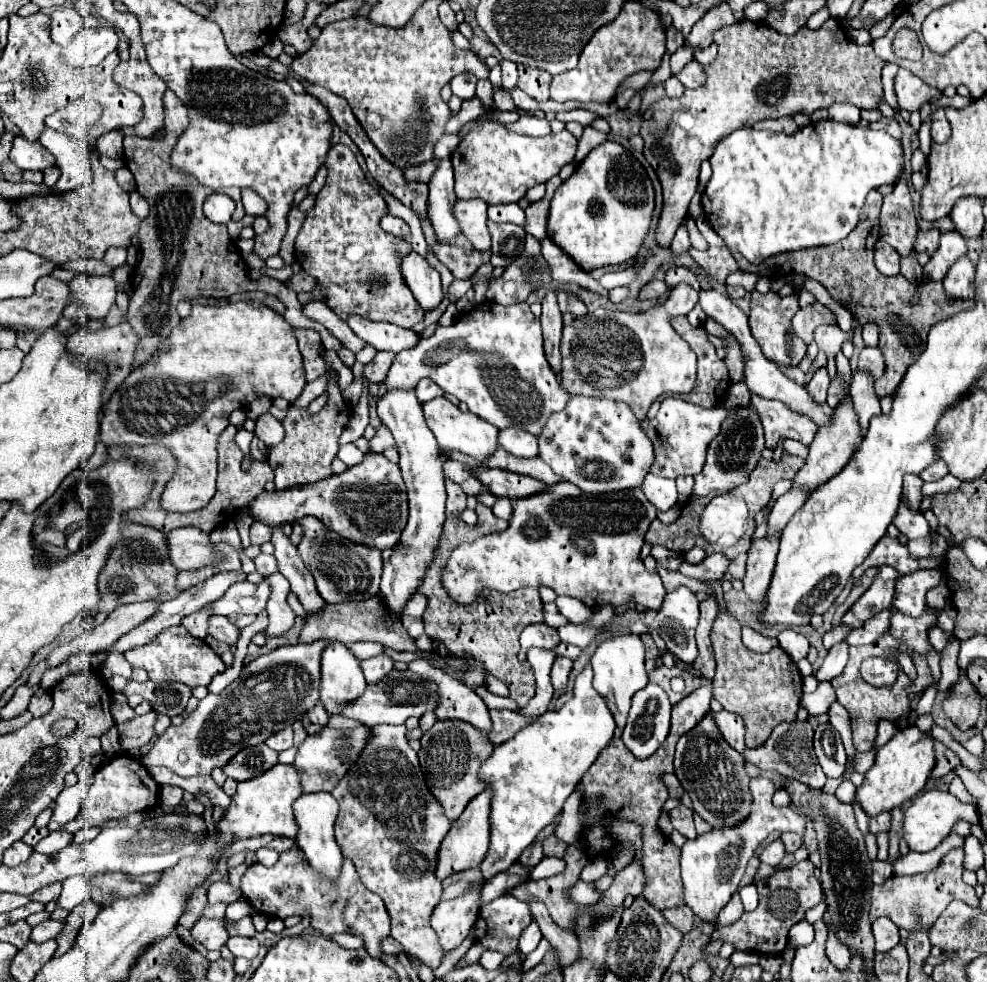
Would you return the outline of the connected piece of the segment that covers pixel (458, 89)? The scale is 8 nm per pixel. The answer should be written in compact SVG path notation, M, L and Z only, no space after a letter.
M461 73L451 79L451 91L453 91L453 95L457 95L461 99L471 99L475 95L475 83L477 83L475 75Z

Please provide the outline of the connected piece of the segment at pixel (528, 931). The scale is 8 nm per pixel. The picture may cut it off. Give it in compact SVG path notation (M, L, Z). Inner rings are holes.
M533 921L530 925L523 931L523 937L519 939L518 948L521 951L521 955L529 955L541 941L541 931L539 931L539 925Z

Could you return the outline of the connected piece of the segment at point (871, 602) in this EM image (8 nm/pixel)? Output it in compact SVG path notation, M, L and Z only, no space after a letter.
M881 567L879 575L875 577L873 585L859 597L859 601L845 613L843 623L857 629L861 627L869 617L877 615L881 609L891 607L893 595L895 595L895 581L899 579L899 573L891 567Z

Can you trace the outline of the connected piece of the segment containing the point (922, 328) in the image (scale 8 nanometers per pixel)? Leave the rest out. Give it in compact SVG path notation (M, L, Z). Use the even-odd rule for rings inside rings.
M871 191L867 195L867 205L863 209L859 227L849 233L847 241L841 241L837 245L821 245L815 249L803 249L799 253L781 253L779 257L771 257L761 265L751 265L741 254L733 254L743 271L751 271L761 277L769 277L769 279L783 277L789 271L791 273L797 271L801 275L813 277L829 291L829 295L837 303L843 301L843 307L853 317L857 317L859 325L875 323L879 327L879 349L883 351L885 361L889 363L885 375L875 381L875 391L879 397L895 393L907 367L925 349L929 327L935 325L935 321L941 321L941 317L951 317L951 313L971 309L971 299L947 299L941 281L927 281L925 285L915 285L903 275L887 277L877 271L873 263L873 251L875 251L875 243L879 241L881 203L883 203L883 195L879 191ZM915 295L919 295L919 301L911 303Z

